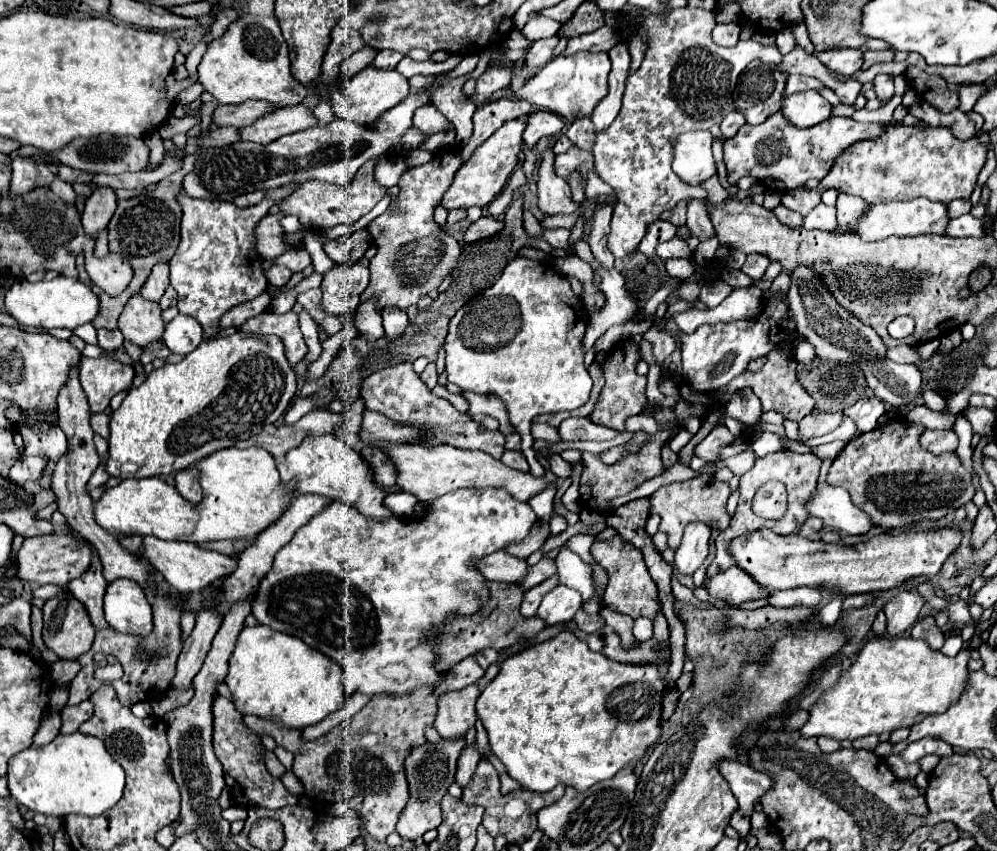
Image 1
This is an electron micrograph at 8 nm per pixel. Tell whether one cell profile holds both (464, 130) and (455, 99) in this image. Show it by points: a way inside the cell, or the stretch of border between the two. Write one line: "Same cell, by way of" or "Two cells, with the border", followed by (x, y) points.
Same cell, by way of (460, 115)

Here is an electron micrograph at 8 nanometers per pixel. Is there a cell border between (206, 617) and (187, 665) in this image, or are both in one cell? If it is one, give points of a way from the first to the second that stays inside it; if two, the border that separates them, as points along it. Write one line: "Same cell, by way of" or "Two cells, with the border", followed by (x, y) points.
Same cell, by way of (199, 641)

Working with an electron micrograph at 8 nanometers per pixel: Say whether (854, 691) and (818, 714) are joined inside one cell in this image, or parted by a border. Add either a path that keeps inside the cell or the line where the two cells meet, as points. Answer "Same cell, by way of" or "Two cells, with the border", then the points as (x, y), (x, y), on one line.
Same cell, by way of (838, 710)

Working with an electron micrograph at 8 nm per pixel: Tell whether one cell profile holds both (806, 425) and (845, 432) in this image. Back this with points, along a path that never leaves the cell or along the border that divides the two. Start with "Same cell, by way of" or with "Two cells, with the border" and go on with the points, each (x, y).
Two cells, with the border (806, 443), (809, 439), (835, 431), (837, 427), (841, 426), (845, 417)

